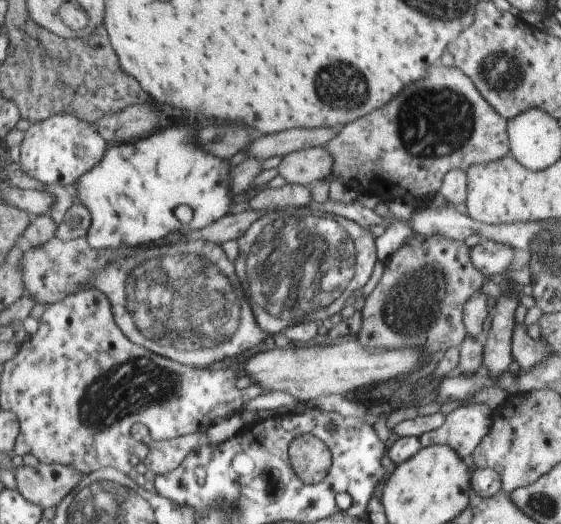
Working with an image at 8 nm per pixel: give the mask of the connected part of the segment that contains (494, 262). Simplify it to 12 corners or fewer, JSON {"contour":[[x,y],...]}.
{"contour":[[493,240],[470,248],[469,255],[485,278],[503,276],[512,249]]}

